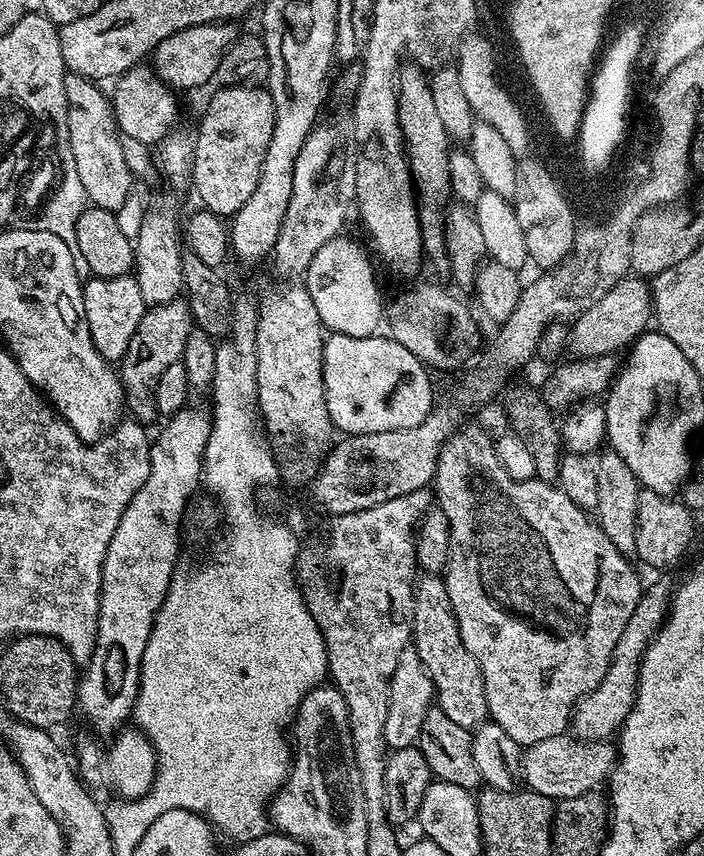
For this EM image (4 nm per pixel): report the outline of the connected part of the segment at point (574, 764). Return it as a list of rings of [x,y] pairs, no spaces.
[[[566,732],[554,738],[542,738],[542,742],[534,742],[523,749],[522,769],[524,780],[528,783],[525,785],[533,792],[548,796],[553,802],[578,797],[595,791],[605,783],[611,777],[617,759],[617,747],[610,742],[574,742]]]

